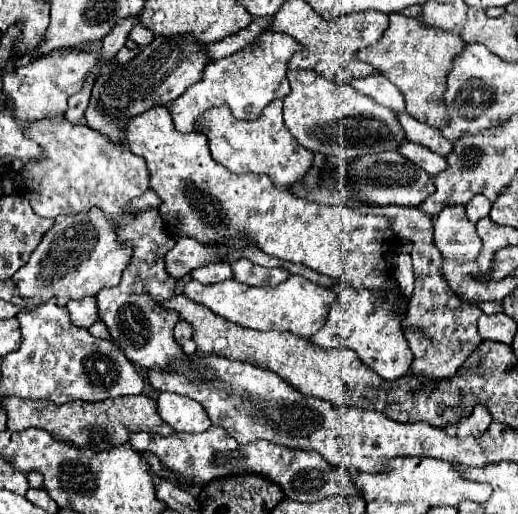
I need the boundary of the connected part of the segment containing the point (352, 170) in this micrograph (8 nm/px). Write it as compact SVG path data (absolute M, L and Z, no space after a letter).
M395 150L379 152L379 154L367 154L353 158L347 168L347 178L345 178L345 190L351 188L351 194L355 200L361 200L369 206L419 206L423 198L435 192L435 186L431 182L431 176L403 158Z

